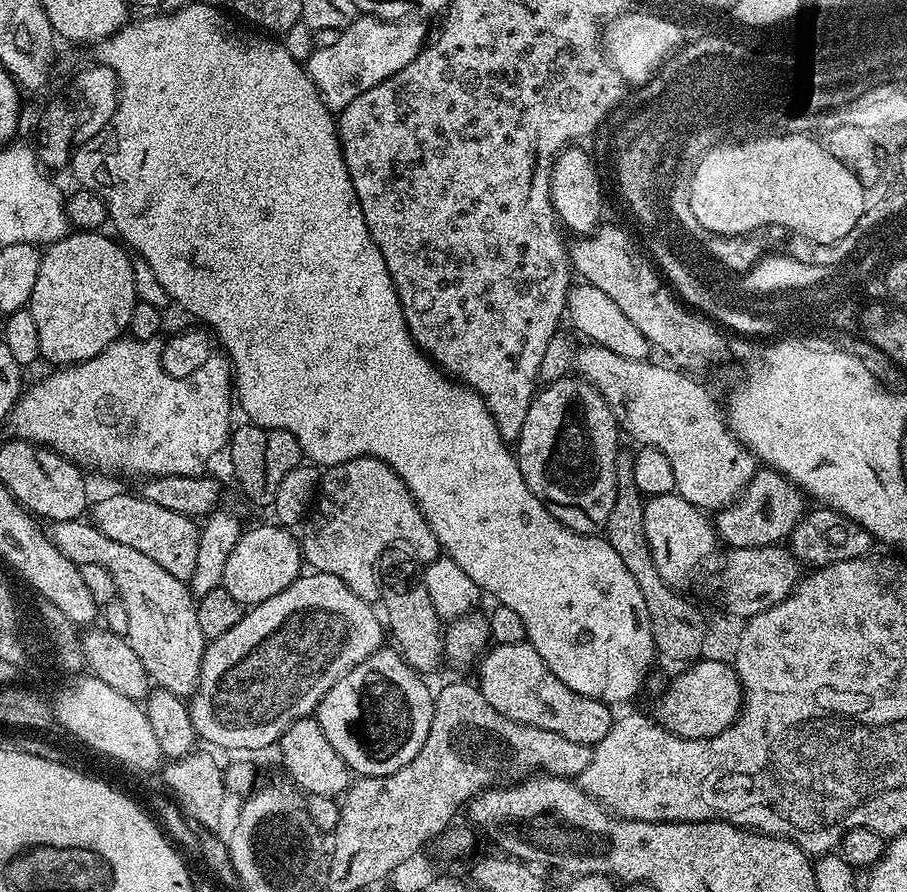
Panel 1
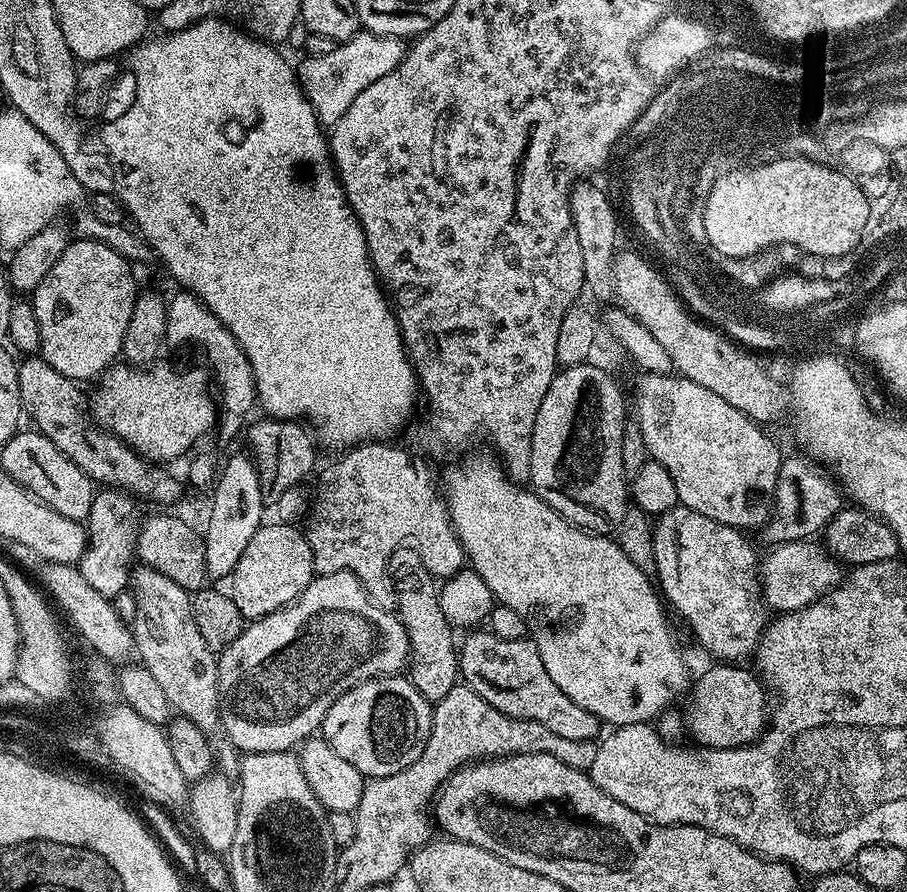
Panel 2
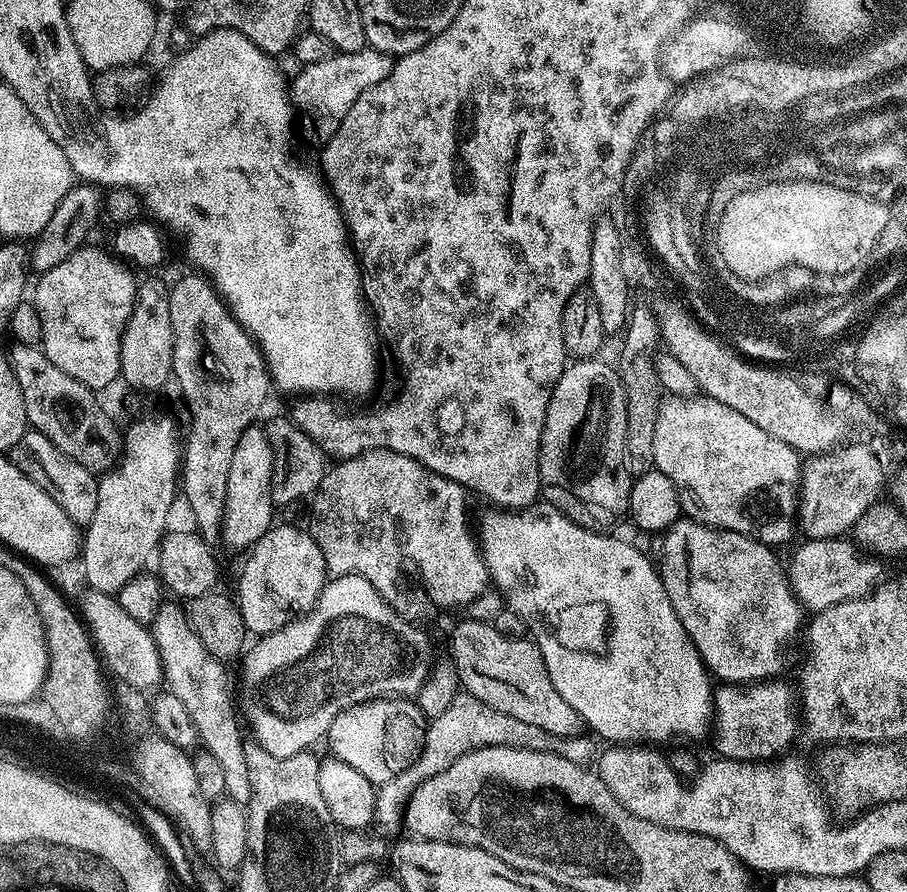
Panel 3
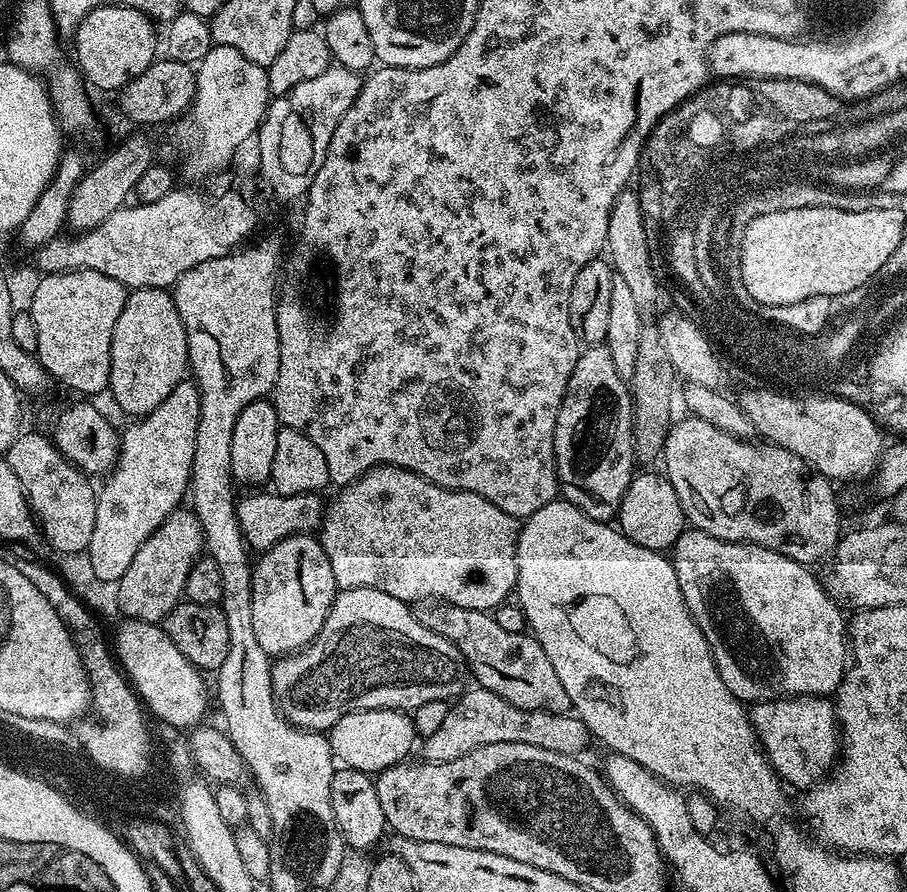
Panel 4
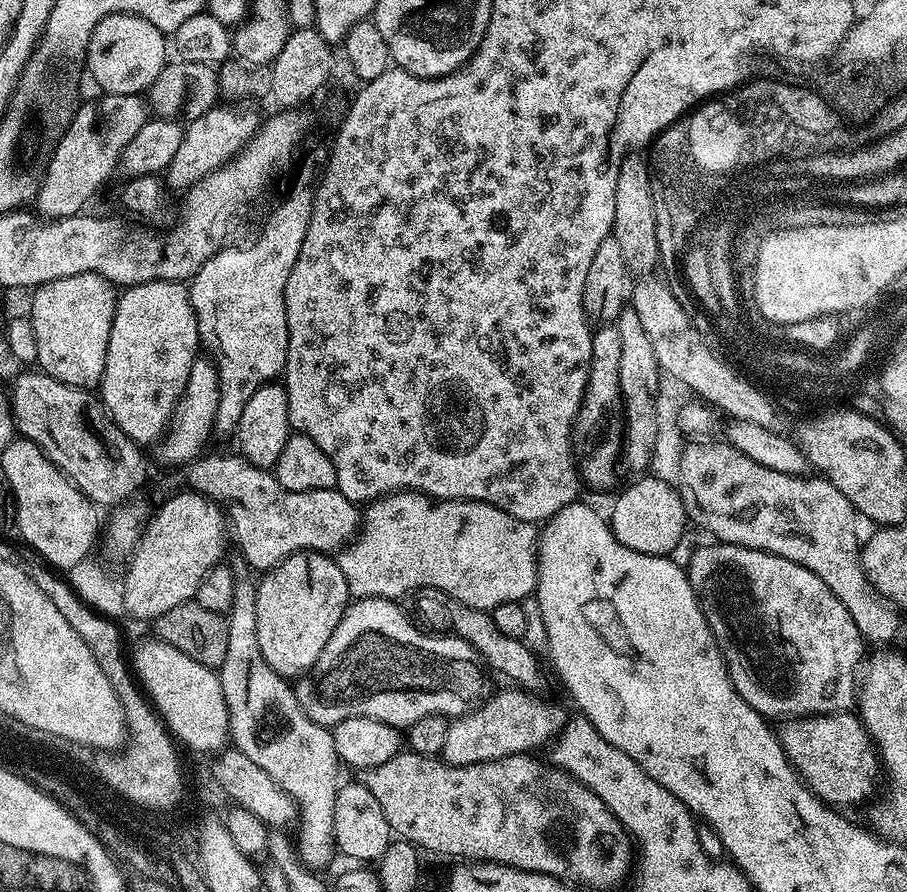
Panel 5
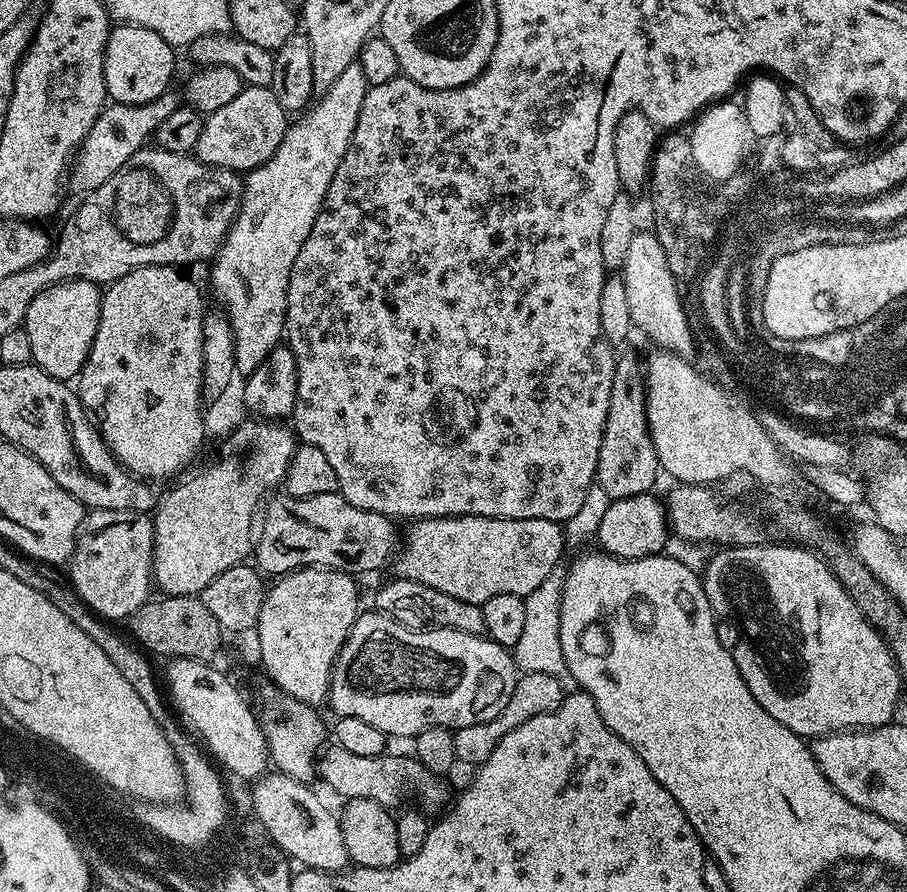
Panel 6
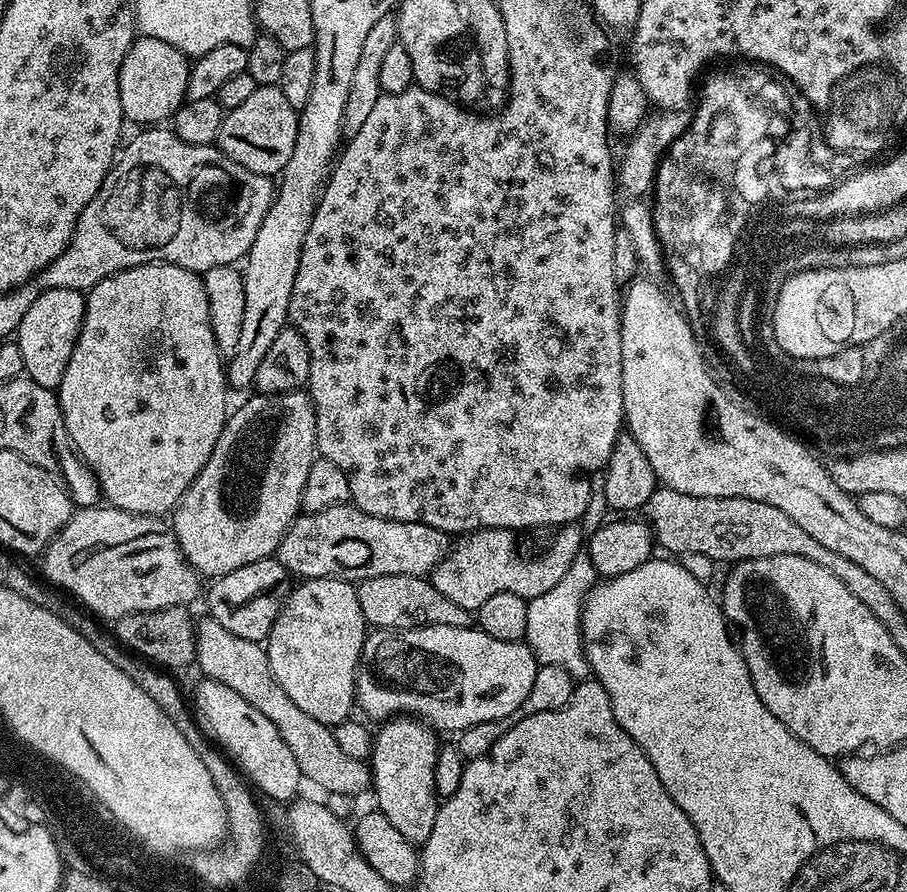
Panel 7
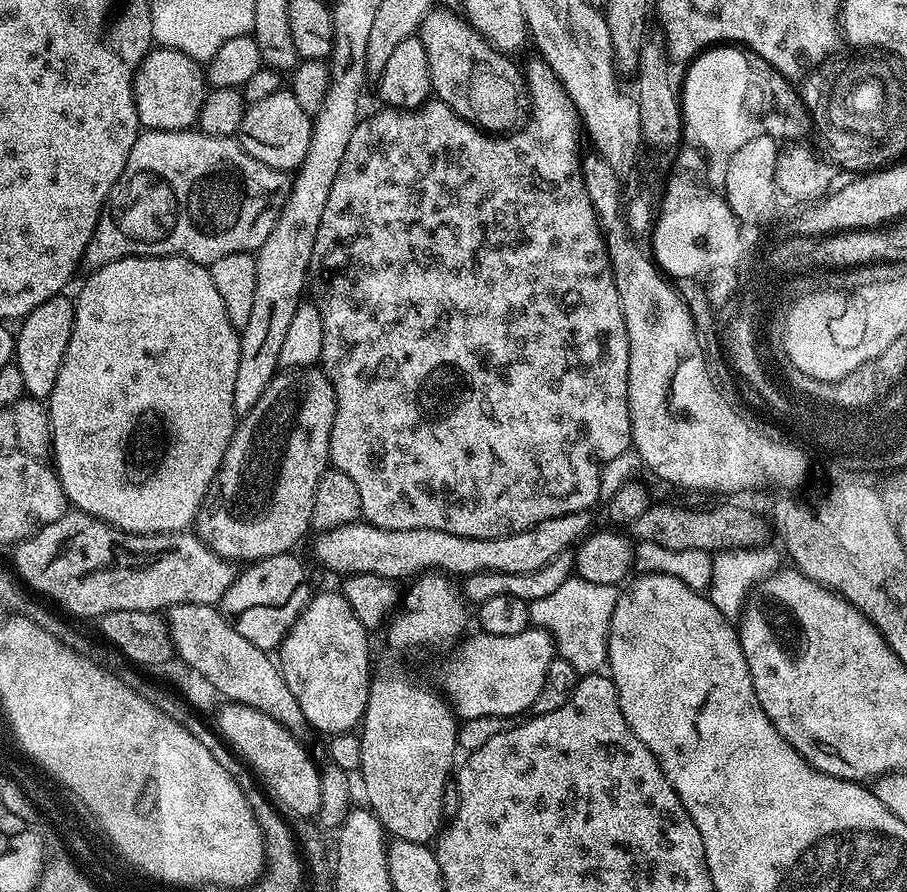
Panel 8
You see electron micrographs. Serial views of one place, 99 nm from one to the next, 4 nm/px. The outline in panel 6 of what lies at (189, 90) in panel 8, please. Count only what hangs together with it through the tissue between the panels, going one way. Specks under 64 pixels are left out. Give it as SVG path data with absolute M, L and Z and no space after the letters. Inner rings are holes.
M117 23L108 33L104 51L104 77L108 100L117 104L145 104L154 102L169 91L172 75L176 72L176 56L171 44L167 44L154 30L146 30L137 24Z

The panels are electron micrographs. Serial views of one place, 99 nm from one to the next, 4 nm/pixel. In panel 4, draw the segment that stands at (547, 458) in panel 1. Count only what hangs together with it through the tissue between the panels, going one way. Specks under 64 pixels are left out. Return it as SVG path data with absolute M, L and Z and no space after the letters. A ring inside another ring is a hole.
M607 346L585 347L574 366L574 374L570 374L570 382L566 386L566 394L562 398L556 419L554 458L559 495L578 506L578 510L582 510L590 518L615 521L622 498L634 475L632 395L625 377L614 370L614 358L610 358Z

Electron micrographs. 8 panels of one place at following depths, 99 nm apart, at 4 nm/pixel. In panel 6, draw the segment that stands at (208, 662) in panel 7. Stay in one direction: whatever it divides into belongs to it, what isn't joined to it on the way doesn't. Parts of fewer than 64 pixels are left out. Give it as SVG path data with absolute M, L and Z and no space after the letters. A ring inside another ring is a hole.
M332 742L323 749L319 757L318 776L321 781L324 779L338 795L344 796L345 801L370 798L389 810L395 809L395 804L403 796L416 795L424 804L442 803L445 781L433 774L425 764L421 764L411 755L408 756L385 754L366 758L362 754L353 754L351 750L345 750L340 744Z

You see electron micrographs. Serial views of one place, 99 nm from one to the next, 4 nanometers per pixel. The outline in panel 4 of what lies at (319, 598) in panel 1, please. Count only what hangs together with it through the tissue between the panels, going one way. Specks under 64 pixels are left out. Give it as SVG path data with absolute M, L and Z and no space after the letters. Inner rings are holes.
M345 588L337 591L336 601L332 604L330 614L326 618L322 630L318 630L318 634L313 638L311 644L309 644L307 648L300 649L299 652L292 653L291 656L279 657L279 659L273 663L272 693L276 699L276 704L280 708L280 712L285 718L288 719L291 724L295 724L297 728L307 728L314 732L324 732L332 728L334 722L338 722L338 718L342 718L351 712L361 712L362 710L370 710L371 708L415 710L418 706L422 706L422 702L448 700L449 697L451 697L452 683L460 676L460 668L462 672L461 654L449 640L442 638L437 632L431 632L424 624L423 619L415 616L408 608L411 607L409 607L405 601L394 598L382 590L374 590L373 588Z

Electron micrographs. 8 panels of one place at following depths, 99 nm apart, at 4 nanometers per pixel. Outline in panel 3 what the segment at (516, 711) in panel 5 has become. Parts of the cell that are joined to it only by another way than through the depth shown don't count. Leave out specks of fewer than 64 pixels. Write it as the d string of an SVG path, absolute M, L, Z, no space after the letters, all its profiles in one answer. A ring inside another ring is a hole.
M457 694L454 702L450 702L450 706L446 706L446 711L438 714L438 718L434 718L427 725L424 734L424 749L421 750L419 756L417 756L415 762L411 764L406 773L407 787L409 789L417 788L426 778L438 774L443 768L449 768L462 753L473 752L476 748L486 748L490 744L508 744L511 748L529 748L530 750L553 752L562 758L570 758L570 762L575 764L587 765L589 763L588 759L592 755L592 759L597 755L598 747L596 748L597 741L591 735L588 735L589 737L584 735L555 736L546 730L540 730L538 726L530 726L528 723L520 721L519 718L510 718L510 714L502 714L498 710L486 706L486 702L482 702L478 698L467 694Z

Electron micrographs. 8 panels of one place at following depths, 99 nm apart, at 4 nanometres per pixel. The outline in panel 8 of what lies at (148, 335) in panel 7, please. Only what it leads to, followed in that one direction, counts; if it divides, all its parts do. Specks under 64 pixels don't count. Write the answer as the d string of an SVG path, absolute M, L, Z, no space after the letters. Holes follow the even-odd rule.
M131 256L95 269L91 275L81 286L80 293L74 296L76 313L70 346L66 346L66 354L58 370L58 382L54 382L54 390L46 401L52 427L50 456L56 459L55 474L62 482L62 490L68 495L69 505L87 516L96 516L123 532L143 536L183 532L195 521L196 511L205 503L208 488L222 464L226 446L230 444L238 423L238 414L234 410L234 378L238 375L240 361L240 332L230 322L222 294L218 294L208 268L184 256Z

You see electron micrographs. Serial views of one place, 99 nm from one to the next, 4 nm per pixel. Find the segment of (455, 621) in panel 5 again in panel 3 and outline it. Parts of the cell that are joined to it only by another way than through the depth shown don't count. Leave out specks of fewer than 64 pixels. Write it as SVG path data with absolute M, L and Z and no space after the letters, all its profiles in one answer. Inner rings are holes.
M464 620L452 628L450 664L456 669L461 689L486 702L486 706L555 736L574 736L581 731L580 716L574 706L554 690L546 662L531 639L506 638L506 634L498 634L491 622Z

